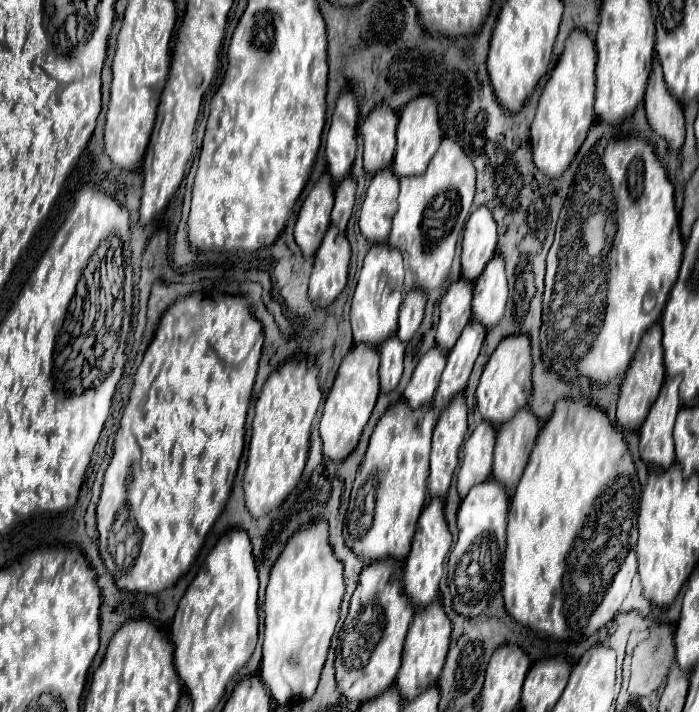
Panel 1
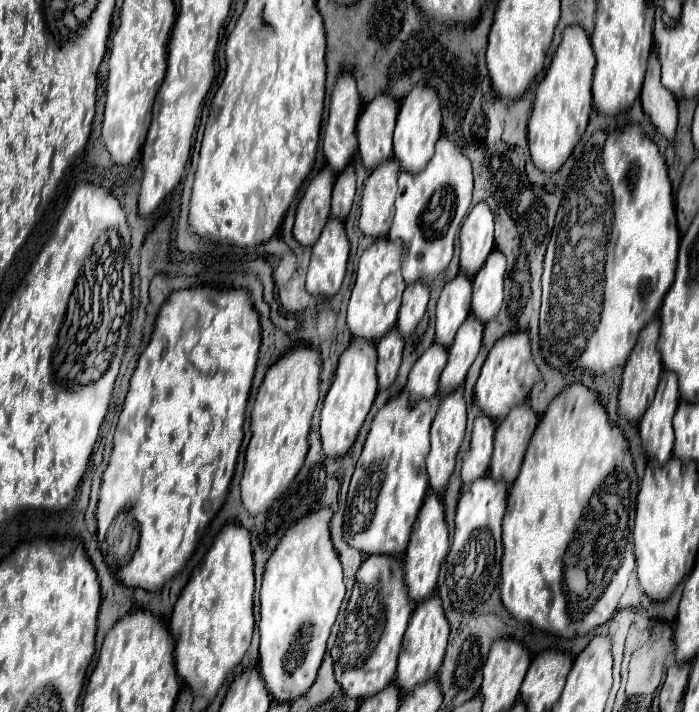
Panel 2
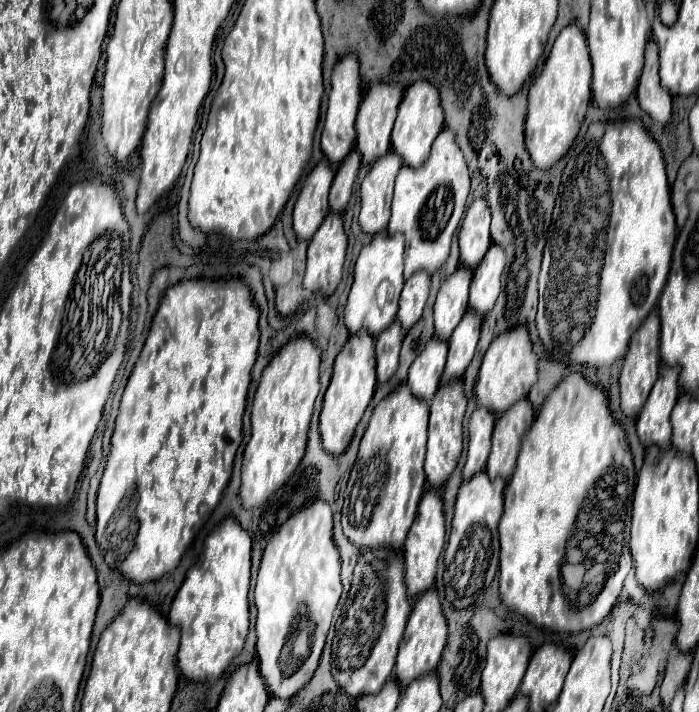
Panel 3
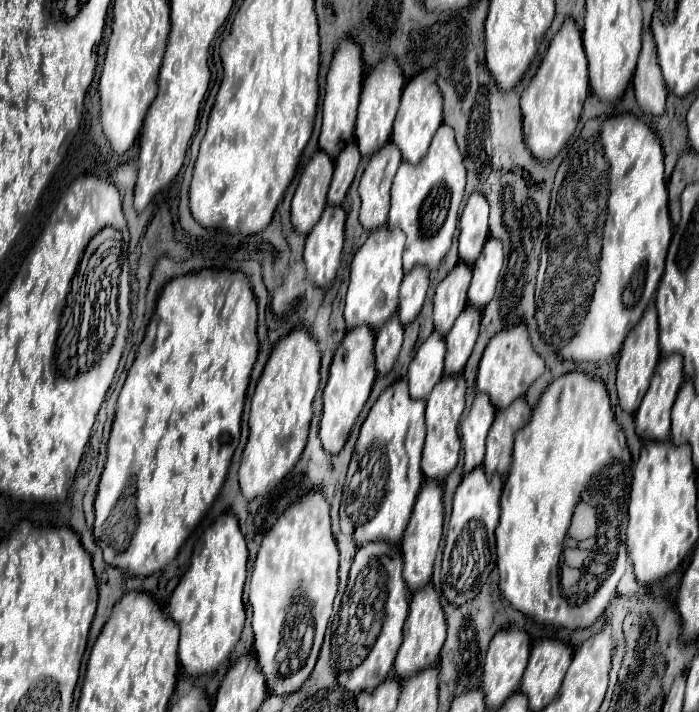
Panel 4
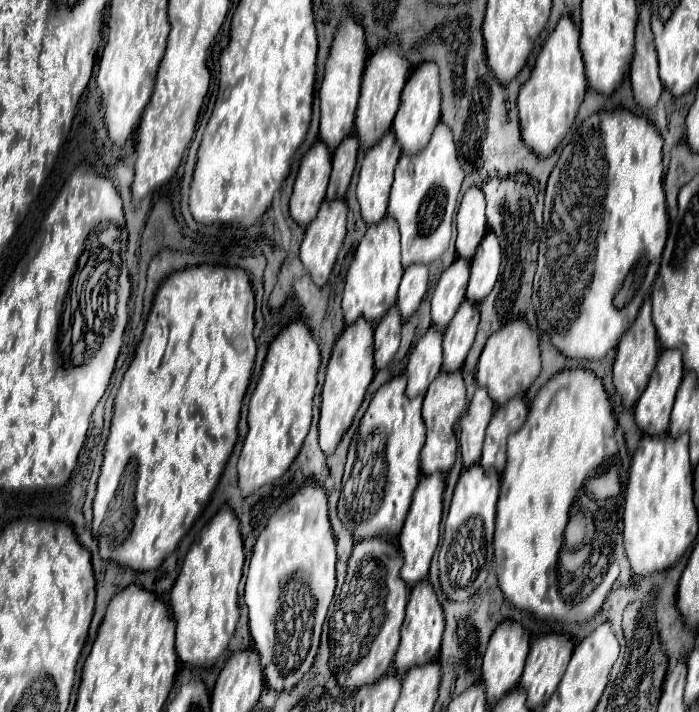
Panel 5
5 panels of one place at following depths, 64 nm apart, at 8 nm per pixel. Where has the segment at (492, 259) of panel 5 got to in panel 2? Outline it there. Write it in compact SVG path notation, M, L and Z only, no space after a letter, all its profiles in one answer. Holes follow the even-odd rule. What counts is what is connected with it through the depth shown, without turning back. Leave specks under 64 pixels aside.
M492 250L492 256L488 256L480 272L472 278L472 314L482 322L488 322L498 314L504 292L504 270L504 254Z

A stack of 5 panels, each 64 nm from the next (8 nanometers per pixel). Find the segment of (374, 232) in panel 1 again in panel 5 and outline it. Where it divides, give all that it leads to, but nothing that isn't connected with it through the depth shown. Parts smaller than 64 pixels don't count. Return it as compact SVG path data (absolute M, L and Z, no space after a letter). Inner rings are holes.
M390 130L364 154L358 174L356 198L366 224L376 224L386 216L388 192L400 152L402 148L398 146L394 132Z

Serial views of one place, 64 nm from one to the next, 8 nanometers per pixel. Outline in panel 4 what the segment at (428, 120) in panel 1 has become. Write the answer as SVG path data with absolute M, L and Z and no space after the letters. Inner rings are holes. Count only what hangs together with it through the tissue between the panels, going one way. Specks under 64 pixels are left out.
M426 68L424 72L414 76L402 92L402 104L392 130L392 142L400 148L402 158L406 162L418 164L418 160L426 154L430 140L440 124L442 124L442 96L436 84L436 68Z

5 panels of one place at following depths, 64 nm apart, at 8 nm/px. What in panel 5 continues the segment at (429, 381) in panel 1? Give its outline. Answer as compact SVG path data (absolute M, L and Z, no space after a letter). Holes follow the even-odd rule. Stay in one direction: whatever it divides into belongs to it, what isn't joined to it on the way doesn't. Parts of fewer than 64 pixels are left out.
M430 326L428 332L410 350L406 366L408 374L406 394L410 398L424 394L428 384L440 372L440 366L442 366L442 330Z

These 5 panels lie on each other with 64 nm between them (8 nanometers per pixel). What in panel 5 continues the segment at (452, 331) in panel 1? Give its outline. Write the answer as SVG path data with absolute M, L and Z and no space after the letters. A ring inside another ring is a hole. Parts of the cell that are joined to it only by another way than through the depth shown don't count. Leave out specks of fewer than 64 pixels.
M456 258L440 276L432 296L432 324L446 330L458 306L464 302L464 292L470 276L470 262Z

